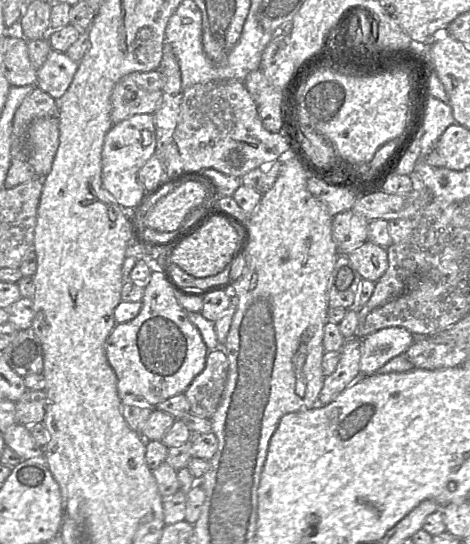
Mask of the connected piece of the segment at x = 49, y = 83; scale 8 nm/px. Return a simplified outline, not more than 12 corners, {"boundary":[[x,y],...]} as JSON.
{"boundary":[[51,49],[36,86],[59,100],[78,63]]}

